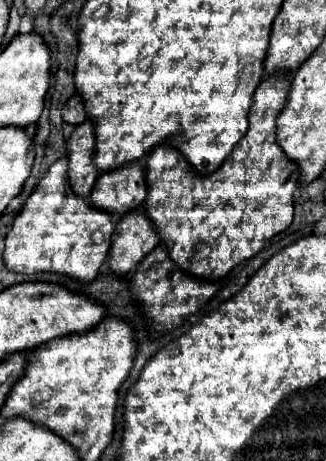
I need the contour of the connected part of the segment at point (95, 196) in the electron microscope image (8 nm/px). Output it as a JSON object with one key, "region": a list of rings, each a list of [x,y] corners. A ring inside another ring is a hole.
{"region":[[[136,160],[102,174],[92,188],[90,200],[96,208],[108,208],[108,212],[116,212],[116,216],[120,216],[128,210],[142,208],[146,196],[146,168],[144,162]]]}

